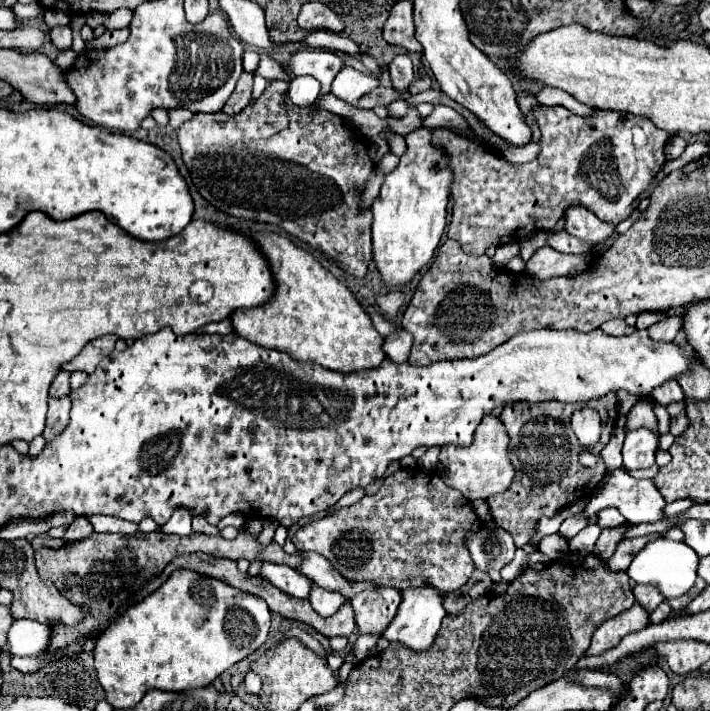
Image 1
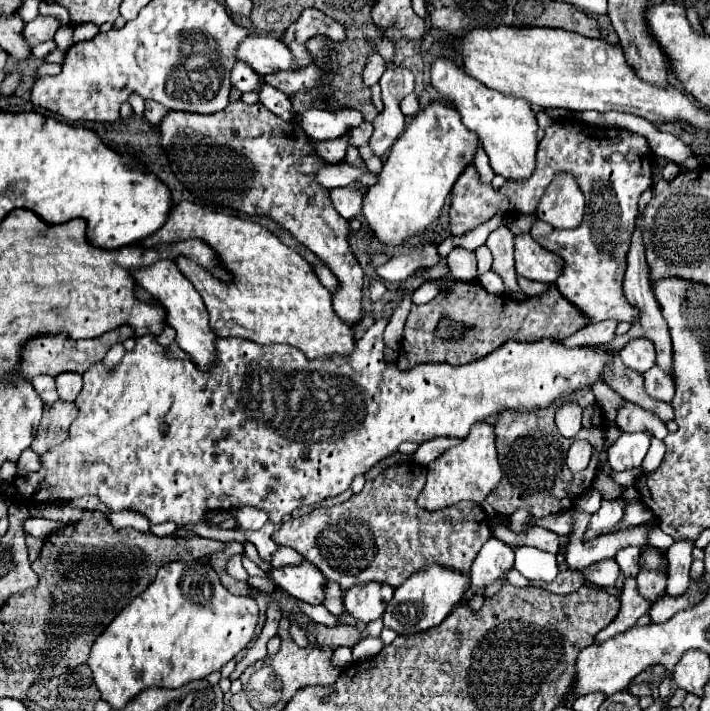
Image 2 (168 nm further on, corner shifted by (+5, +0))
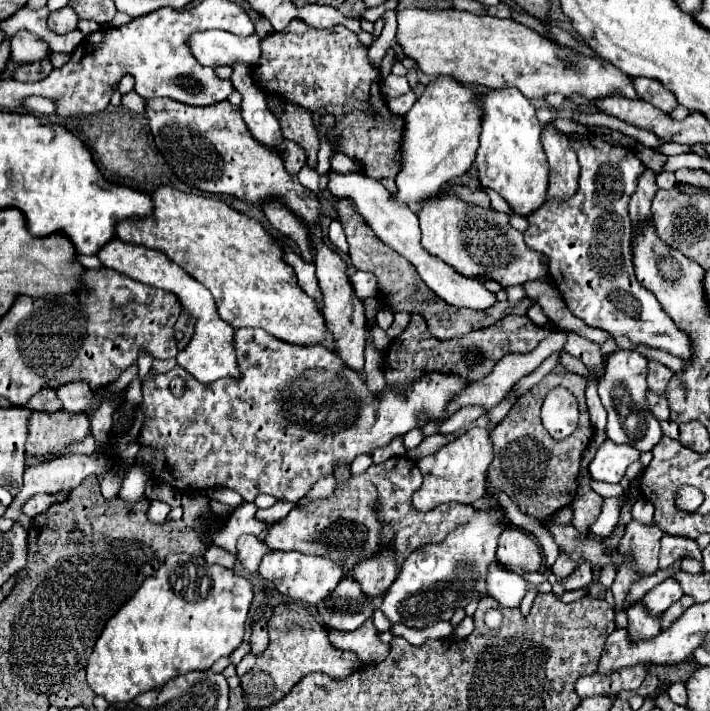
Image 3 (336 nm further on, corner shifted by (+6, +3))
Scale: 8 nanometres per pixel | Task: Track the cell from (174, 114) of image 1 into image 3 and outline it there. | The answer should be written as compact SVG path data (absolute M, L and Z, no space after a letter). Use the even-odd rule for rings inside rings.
M128 92L128 94L122 96L122 106L126 106L132 112L142 114L144 112L144 104L146 104L146 100L142 96L138 96L136 92Z

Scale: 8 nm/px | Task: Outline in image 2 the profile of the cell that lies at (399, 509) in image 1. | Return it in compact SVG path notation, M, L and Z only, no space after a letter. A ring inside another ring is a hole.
M413 461L393 465L375 481L367 481L363 491L349 501L327 509L313 509L303 517L283 523L273 533L273 541L305 555L327 579L337 581L343 591L367 581L399 587L409 575L431 567L431 563L441 563L441 567L469 575L475 555L491 537L487 513L471 501L441 511L423 511L415 503L423 483L423 465Z

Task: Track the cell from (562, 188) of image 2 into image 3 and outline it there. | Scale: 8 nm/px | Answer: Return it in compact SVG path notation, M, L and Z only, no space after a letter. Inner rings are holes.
M556 128L542 132L542 146L550 162L550 192L548 198L570 198L576 192L580 166L570 142Z

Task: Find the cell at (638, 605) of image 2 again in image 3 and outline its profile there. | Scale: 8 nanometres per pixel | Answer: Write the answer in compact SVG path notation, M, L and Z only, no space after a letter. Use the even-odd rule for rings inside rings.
M630 520L626 524L626 532L620 540L620 550L630 550L634 556L634 562L622 564L616 580L612 584L612 594L616 598L616 612L624 610L624 600L628 596L628 588L634 580L642 576L650 576L658 570L658 550L660 550L660 538L662 530L658 524L644 524L638 520Z

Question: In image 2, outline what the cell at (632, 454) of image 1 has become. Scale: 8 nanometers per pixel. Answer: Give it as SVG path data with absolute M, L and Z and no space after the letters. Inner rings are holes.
M623 433L607 451L609 467L615 471L641 467L647 449L649 449L649 437L645 433Z

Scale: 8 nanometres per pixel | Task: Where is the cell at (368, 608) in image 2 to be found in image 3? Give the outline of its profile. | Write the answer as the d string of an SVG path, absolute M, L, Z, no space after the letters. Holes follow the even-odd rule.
M378 518L378 522L382 524L382 552L378 552L378 556L372 556L370 560L362 560L362 564L356 564L352 570L352 578L360 582L364 594L370 598L382 596L398 576L394 552L390 552L394 528L390 528L390 524L386 524L382 518Z

